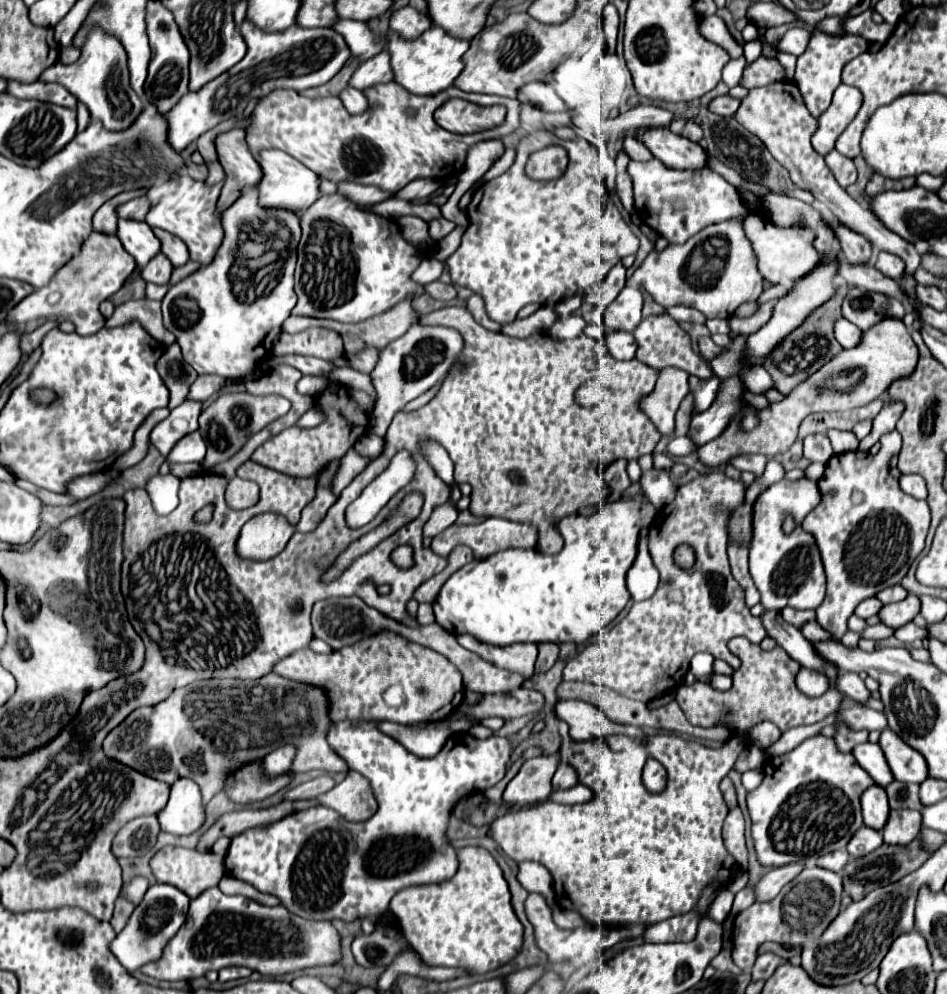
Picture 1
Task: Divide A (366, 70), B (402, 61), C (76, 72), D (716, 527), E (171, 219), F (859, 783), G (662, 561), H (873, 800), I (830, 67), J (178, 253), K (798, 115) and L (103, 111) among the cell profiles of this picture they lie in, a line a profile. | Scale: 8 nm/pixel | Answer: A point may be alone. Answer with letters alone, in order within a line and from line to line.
A
B
C L
D G
E
F
H
I
J
K

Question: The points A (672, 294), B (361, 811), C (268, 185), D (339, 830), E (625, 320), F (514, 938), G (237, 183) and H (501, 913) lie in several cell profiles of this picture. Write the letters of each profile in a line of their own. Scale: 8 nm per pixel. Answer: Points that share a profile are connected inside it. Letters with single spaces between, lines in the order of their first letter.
A
B
C
D
E
F H
G

